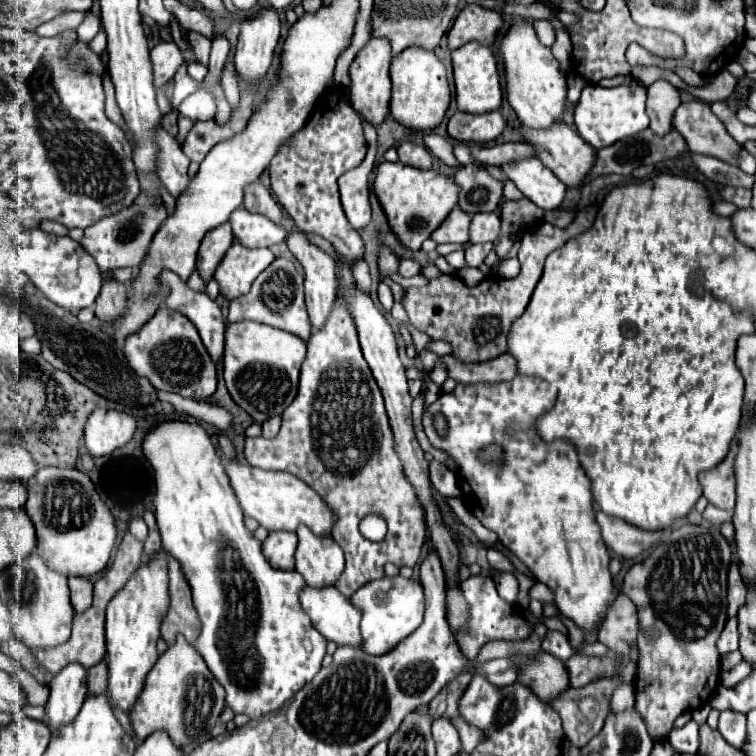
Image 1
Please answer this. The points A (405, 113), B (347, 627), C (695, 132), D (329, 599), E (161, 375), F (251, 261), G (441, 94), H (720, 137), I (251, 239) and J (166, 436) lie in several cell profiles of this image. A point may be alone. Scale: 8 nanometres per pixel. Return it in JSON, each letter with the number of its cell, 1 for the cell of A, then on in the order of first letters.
{"A":1,"B":2,"C":3,"D":2,"E":4,"F":5,"G":1,"H":3,"I":6,"J":7}

